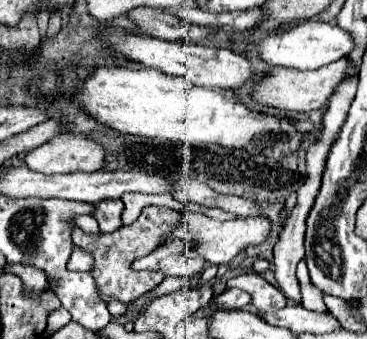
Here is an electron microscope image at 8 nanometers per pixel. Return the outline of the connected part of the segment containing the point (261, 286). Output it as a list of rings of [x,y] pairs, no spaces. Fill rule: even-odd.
[[[244,274],[238,278],[232,278],[228,282],[228,288],[238,286],[240,290],[246,290],[252,296],[252,304],[256,310],[278,310],[286,306],[286,298],[284,294],[268,284],[264,278],[260,278],[258,274]]]

